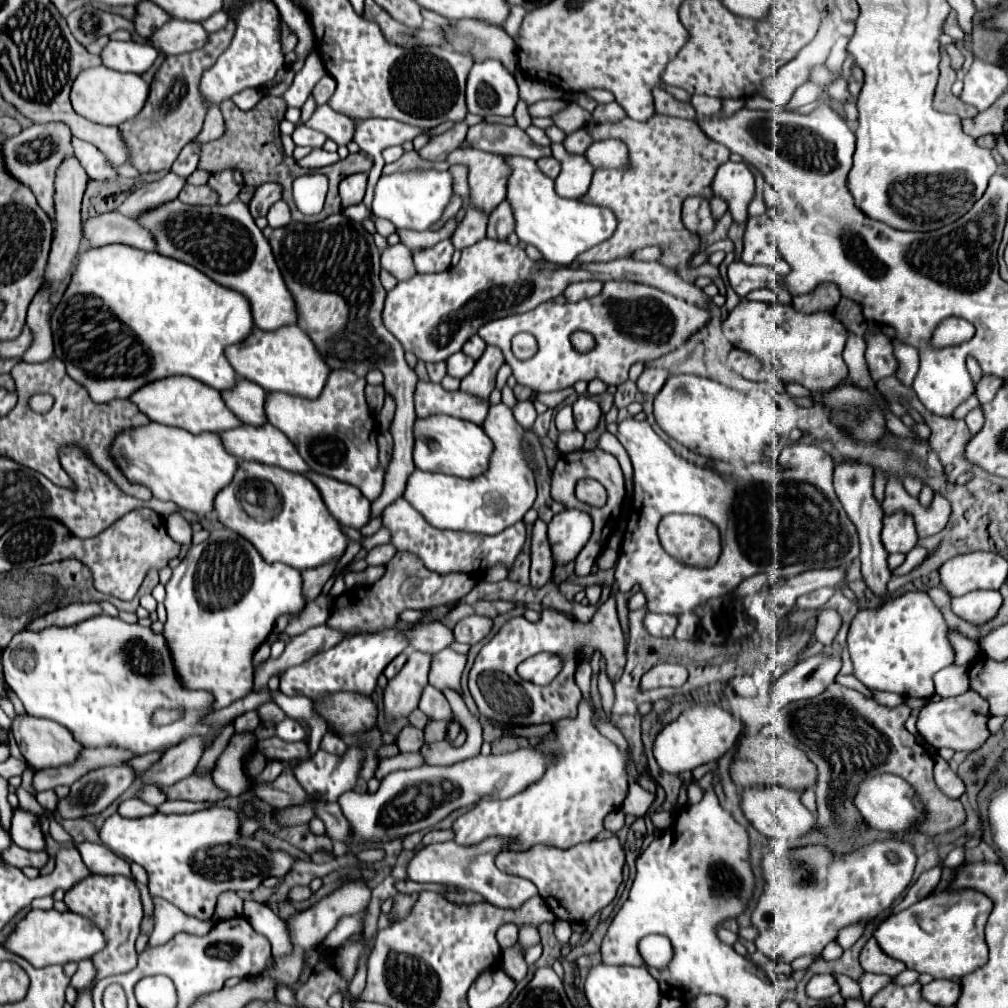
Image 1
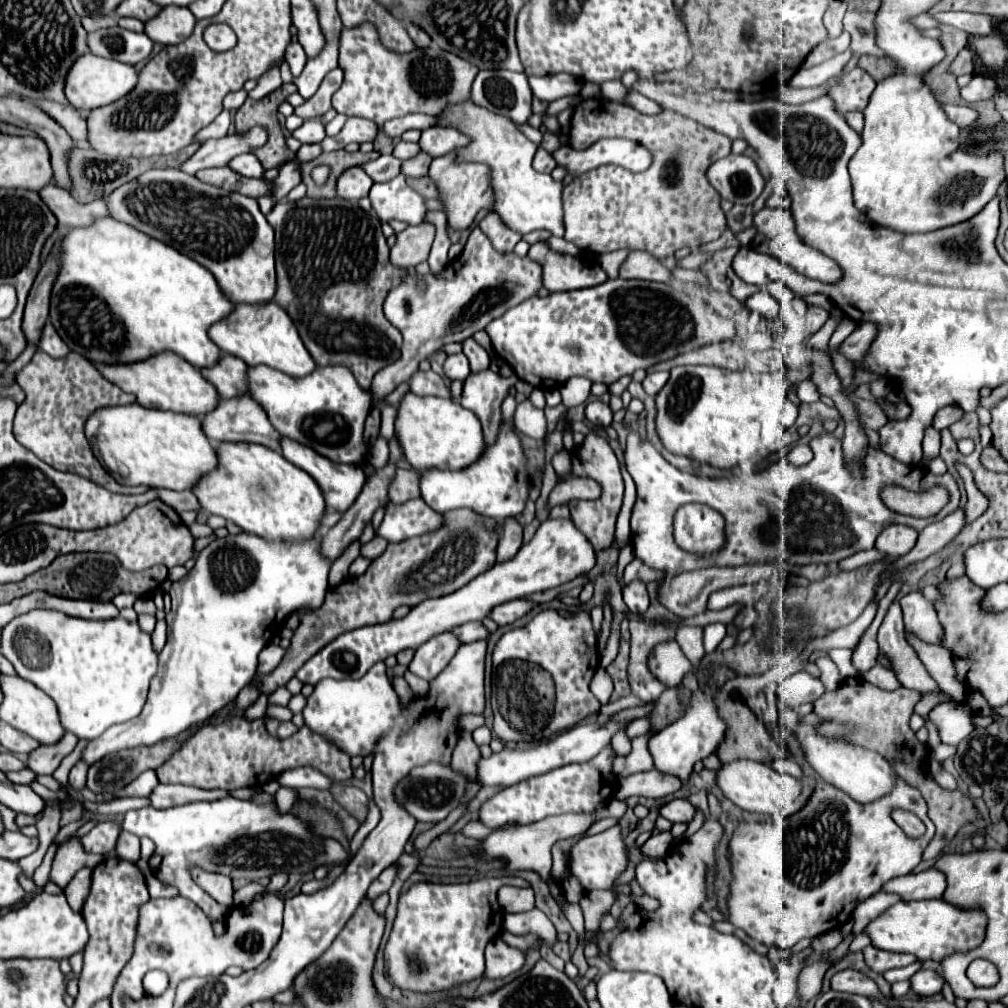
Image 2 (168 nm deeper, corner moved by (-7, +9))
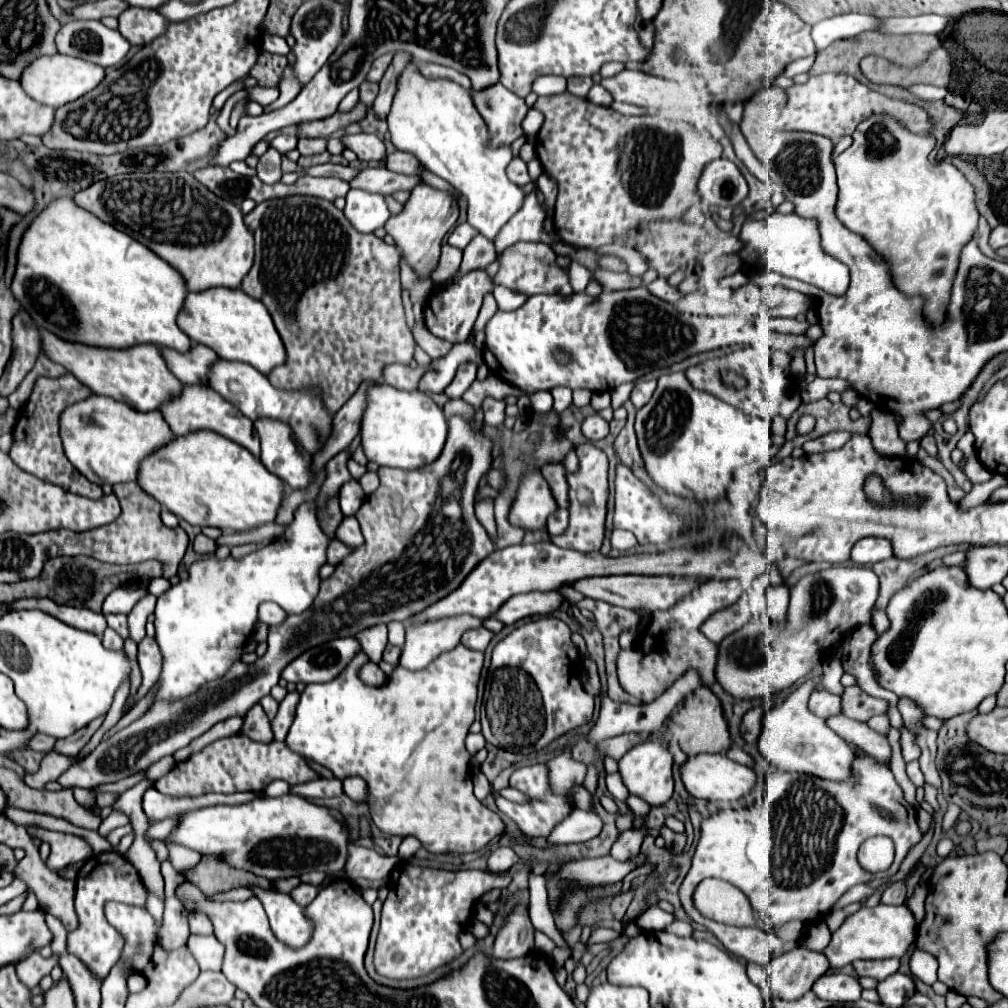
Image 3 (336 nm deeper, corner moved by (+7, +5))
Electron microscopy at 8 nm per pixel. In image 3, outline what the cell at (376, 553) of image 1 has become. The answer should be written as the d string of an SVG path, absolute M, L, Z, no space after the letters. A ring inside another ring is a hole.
M332 539L330 545L328 545L328 551L326 551L326 559L330 565L336 565L344 555L348 555L352 549L346 549L342 547L342 543L338 543L338 539Z

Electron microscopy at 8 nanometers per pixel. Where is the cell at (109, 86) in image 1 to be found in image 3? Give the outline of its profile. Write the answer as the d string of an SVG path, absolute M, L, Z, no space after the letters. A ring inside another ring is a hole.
M44 55L36 57L20 75L20 85L26 91L28 97L32 97L38 103L50 105L50 107L60 107L64 103L70 103L72 99L78 99L80 95L92 91L100 81L104 79L104 69L100 65L94 65L84 59L68 57L68 55Z

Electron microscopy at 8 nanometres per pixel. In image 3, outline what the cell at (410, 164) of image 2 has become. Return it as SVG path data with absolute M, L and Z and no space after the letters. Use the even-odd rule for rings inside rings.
M384 165L364 167L356 173L354 179L350 179L352 189L364 189L364 191L382 193L382 195L390 195L390 193L400 191L400 189L410 191L416 183L420 183L418 177L388 171Z

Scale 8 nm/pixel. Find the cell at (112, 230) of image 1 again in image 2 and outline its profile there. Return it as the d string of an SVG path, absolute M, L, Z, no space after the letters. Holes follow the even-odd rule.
M54 185L44 187L40 193L46 205L54 211L58 223L66 227L90 227L96 219L110 217L110 209L104 199L96 199L92 203L82 205L68 191L62 191Z

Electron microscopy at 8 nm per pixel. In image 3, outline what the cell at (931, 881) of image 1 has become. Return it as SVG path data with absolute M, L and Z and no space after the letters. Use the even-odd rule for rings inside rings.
M798 947L768 963L768 987L780 999L798 999L798 995L810 991L814 981L828 969L828 959L822 953Z

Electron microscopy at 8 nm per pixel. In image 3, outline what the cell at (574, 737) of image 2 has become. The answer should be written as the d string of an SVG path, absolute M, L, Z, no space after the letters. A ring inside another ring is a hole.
M688 671L684 677L680 677L664 695L660 695L660 699L652 701L652 703L646 703L646 705L626 705L626 703L616 703L612 699L608 699L608 695L602 693L602 685L598 681L598 673L590 675L590 681L588 685L584 687L590 695L594 697L602 697L602 709L600 709L600 719L598 723L592 727L590 731L590 737L588 741L594 743L594 741L600 741L600 739L608 739L608 737L616 737L616 735L622 735L622 733L648 733L648 735L656 735L656 739L662 739L662 727L664 727L664 719L674 711L674 707L686 697L686 693L694 691L696 687L700 685L700 679L698 679L698 673L696 671Z

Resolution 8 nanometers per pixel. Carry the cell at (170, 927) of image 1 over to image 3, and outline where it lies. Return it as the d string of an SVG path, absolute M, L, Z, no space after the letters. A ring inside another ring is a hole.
M176 815L176 817L170 817L170 819L164 819L164 821L156 821L156 823L150 823L150 827L148 827L148 833L146 833L146 839L164 839L164 837L168 837L174 829L176 829L176 825L178 825L178 821L180 821L180 815Z

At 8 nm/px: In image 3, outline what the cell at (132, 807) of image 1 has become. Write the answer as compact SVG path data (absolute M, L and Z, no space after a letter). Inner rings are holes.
M150 787L144 793L142 809L144 809L144 813L150 821L160 821L160 819L166 819L166 817L174 817L178 813L184 813L184 811L194 811L194 809L218 805L218 803L222 803L222 805L242 805L242 803L248 803L256 797L264 797L264 791L248 791L248 793L232 793L232 795L214 795L212 793L212 795L196 797L196 799L190 799L190 797L176 799L176 797L162 795L160 791Z

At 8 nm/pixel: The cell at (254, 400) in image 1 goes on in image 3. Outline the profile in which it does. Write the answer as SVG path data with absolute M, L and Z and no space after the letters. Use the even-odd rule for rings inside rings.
M194 343L192 349L186 353L172 351L172 349L160 349L160 353L168 369L176 375L176 379L180 379L186 385L192 385L192 383L206 385L210 363L218 359L218 355L210 347L202 347L200 343Z

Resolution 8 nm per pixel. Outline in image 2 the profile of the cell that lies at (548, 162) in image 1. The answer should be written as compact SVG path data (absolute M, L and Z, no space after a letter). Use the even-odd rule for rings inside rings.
M538 149L538 153L536 153L536 157L534 157L534 169L536 171L546 171L546 173L552 173L552 169L556 167L556 161L554 161L554 157L546 151L546 149Z

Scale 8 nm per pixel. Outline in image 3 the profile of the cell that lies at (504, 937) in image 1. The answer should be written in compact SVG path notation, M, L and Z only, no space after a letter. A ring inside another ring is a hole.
M478 901L478 905L474 907L474 917L478 919L478 921L482 921L482 923L486 923L486 925L492 925L492 919L494 919L494 913L488 909L488 907L484 907L484 903L482 901Z

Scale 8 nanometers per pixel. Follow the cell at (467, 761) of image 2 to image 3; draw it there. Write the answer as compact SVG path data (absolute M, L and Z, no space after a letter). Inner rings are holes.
M404 837L402 845L400 845L400 851L398 851L398 857L410 859L418 849L420 849L420 841L416 837Z

